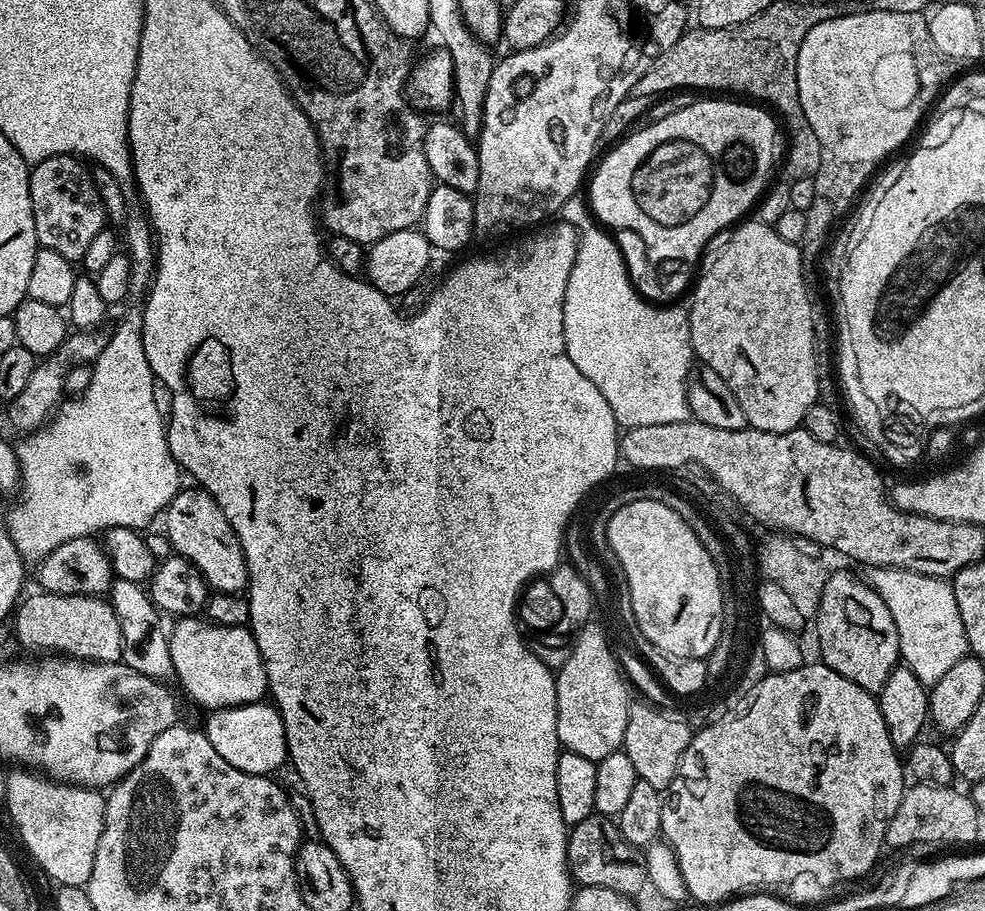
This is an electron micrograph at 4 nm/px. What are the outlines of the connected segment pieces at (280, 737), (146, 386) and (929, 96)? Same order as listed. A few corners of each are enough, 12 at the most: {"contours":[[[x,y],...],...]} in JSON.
{"contours":[[[268,702],[213,711],[217,756],[244,773],[287,763],[285,728]],[[139,315],[15,445],[21,561],[181,491]],[[915,12],[822,22],[798,98],[833,160],[883,161],[962,72]]]}

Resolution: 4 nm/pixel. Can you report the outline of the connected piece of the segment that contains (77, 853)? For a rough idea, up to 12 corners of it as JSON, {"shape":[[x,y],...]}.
{"shape":[[7,773],[6,810],[57,885],[84,888],[105,797]]}

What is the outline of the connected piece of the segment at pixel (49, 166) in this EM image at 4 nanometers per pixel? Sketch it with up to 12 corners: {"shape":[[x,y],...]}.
{"shape":[[75,155],[31,165],[36,242],[71,262],[106,226]]}

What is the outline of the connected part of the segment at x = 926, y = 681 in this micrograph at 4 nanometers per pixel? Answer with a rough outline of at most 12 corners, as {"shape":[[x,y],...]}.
{"shape":[[873,568],[900,656],[931,686],[969,651],[947,579]]}

